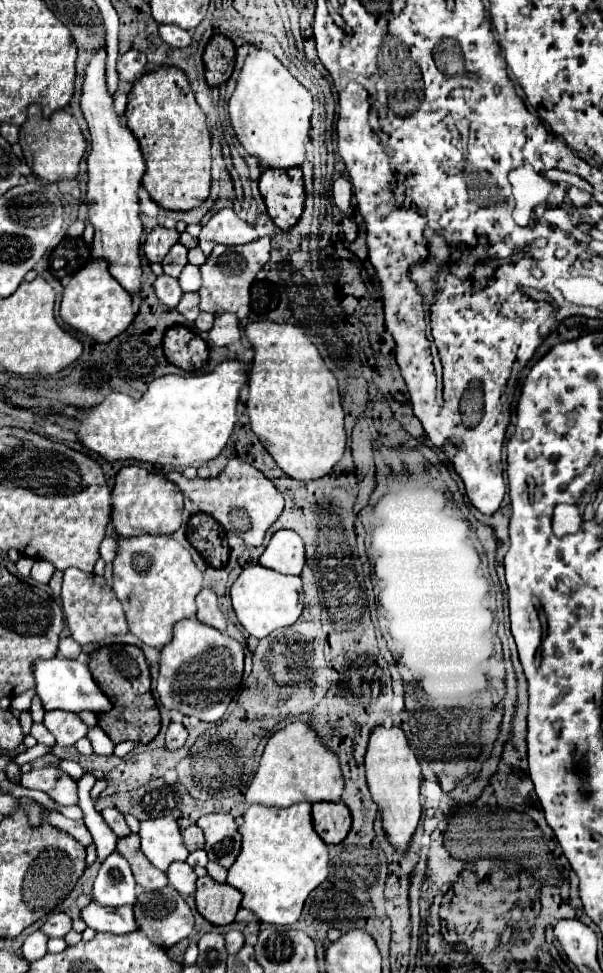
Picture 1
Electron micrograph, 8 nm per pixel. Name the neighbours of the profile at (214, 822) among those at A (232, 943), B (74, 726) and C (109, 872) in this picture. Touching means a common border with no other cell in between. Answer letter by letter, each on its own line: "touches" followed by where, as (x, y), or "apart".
A: apart
B: apart
C: apart

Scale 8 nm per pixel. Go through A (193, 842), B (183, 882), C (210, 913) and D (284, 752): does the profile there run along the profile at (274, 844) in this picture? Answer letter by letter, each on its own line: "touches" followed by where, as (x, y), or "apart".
A: apart
B: apart
C: touches (237, 889)
D: touches (281, 807)

